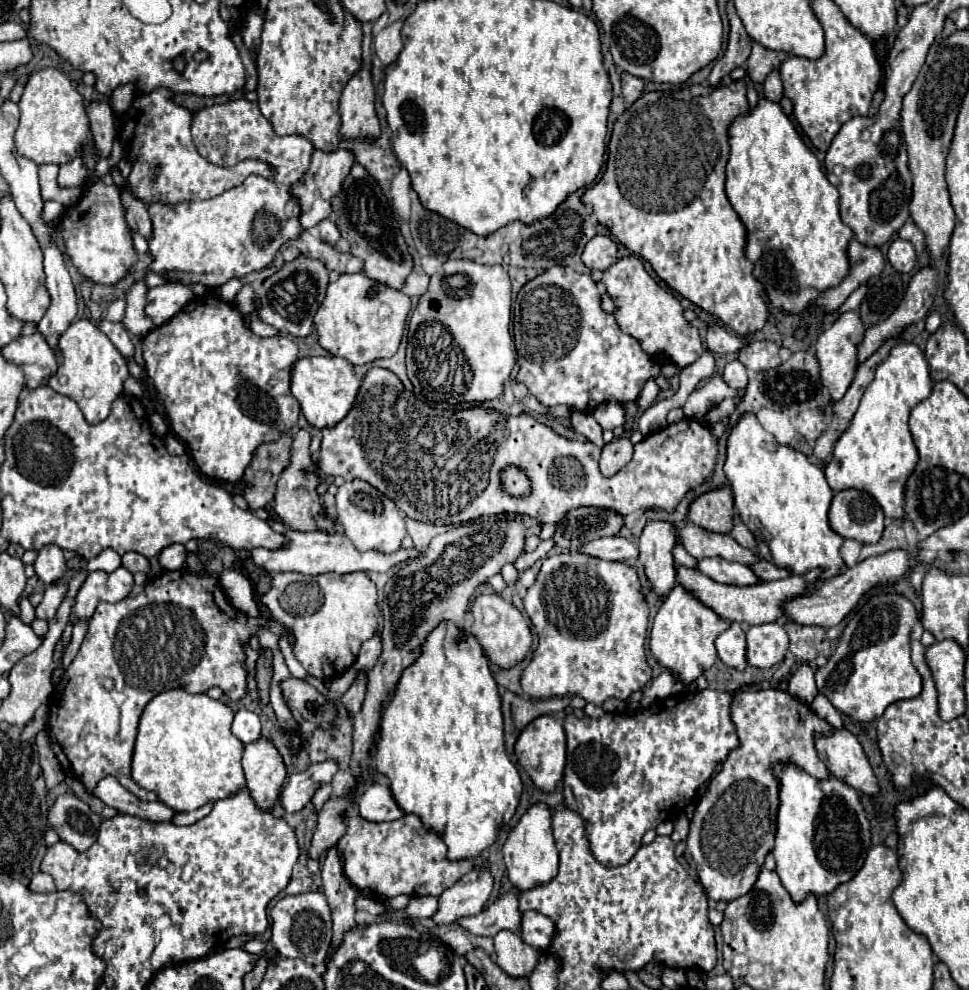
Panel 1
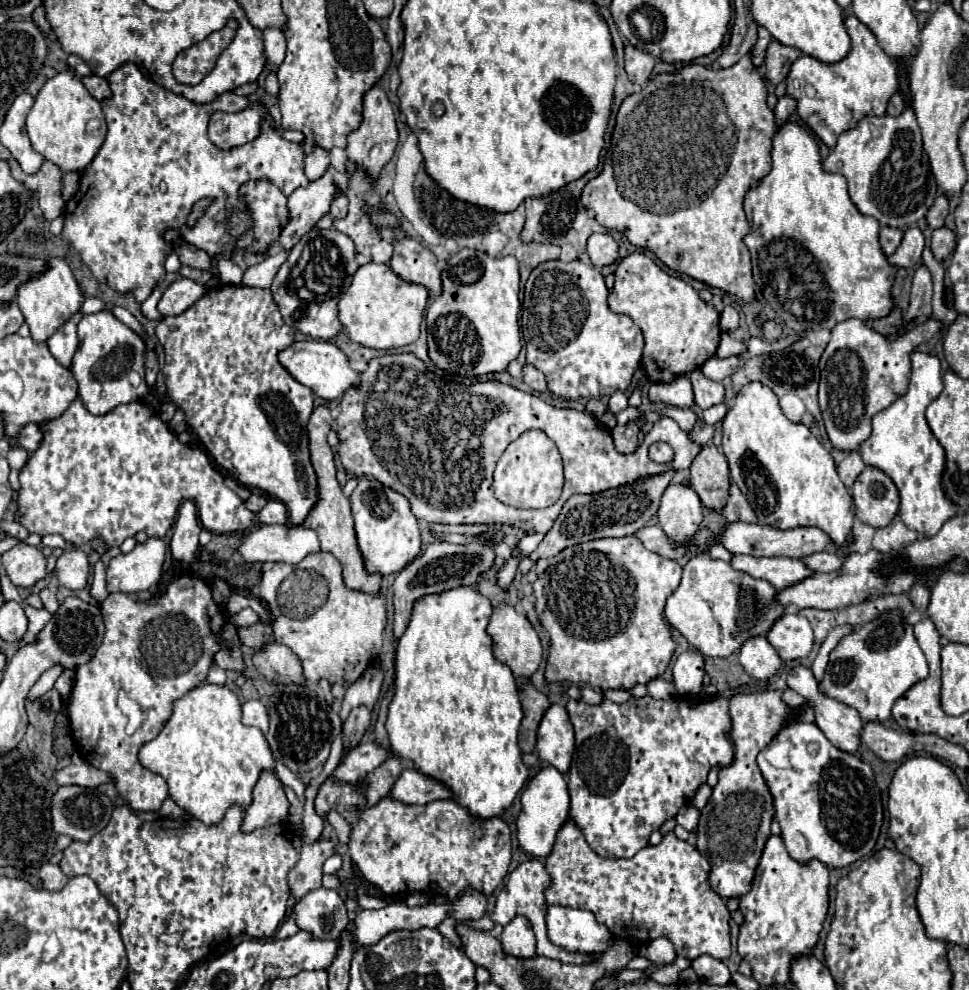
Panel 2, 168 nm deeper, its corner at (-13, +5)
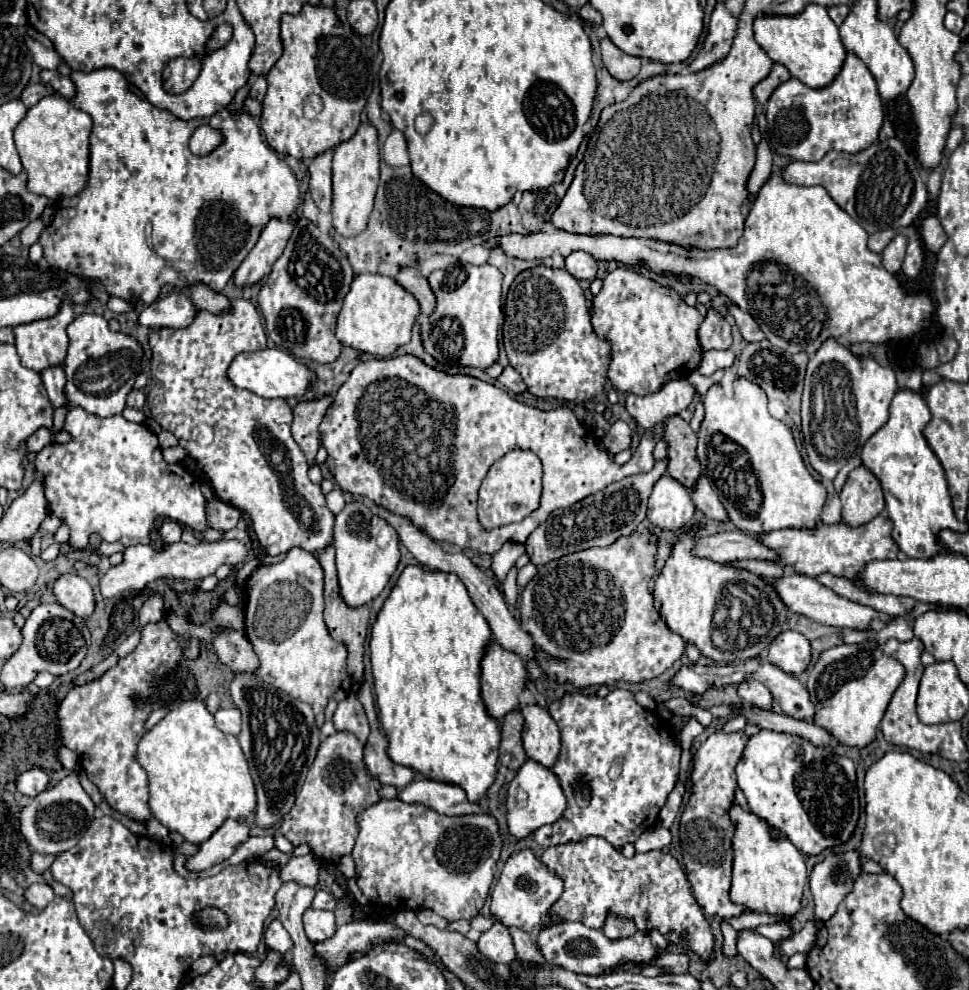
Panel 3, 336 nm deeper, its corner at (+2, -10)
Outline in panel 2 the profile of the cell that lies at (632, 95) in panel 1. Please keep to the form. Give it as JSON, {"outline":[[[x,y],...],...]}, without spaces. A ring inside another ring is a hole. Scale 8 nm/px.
{"outline":[[[630,43],[624,45],[624,53],[626,53],[626,73],[628,73],[630,81],[644,85],[650,79],[650,73],[654,67],[654,57],[648,51],[636,49]]]}

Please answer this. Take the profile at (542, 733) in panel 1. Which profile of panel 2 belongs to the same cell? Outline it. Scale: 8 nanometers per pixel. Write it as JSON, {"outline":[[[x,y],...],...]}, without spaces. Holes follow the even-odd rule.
{"outline":[[[550,705],[544,713],[538,727],[538,743],[536,749],[540,759],[560,769],[560,773],[568,771],[572,753],[574,753],[574,729],[568,719],[568,711],[562,705]]]}

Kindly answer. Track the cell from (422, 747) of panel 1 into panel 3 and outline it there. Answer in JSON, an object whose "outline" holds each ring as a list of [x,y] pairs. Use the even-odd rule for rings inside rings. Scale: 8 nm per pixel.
{"outline":[[[409,566],[379,612],[369,642],[377,716],[387,738],[387,756],[395,764],[413,768],[429,780],[461,786],[469,802],[479,802],[497,776],[501,724],[489,716],[479,684],[479,662],[491,638],[487,620],[475,608],[455,574]]]}

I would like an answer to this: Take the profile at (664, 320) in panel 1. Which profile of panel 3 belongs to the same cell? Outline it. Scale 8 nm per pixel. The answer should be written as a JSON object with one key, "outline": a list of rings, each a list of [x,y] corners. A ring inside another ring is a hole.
{"outline":[[[619,266],[607,274],[601,292],[593,298],[591,310],[593,330],[613,344],[613,360],[609,366],[611,384],[635,396],[655,394],[673,376],[679,376],[681,370],[693,372],[693,368],[699,368],[703,350],[697,330],[701,320],[699,310],[687,306],[677,292],[627,266]]]}

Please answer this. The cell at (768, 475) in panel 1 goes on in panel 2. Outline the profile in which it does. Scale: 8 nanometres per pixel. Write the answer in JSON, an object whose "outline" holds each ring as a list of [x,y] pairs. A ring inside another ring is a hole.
{"outline":[[[752,381],[736,393],[734,403],[722,421],[722,453],[728,459],[732,481],[736,481],[740,491],[746,495],[758,523],[778,529],[792,529],[800,525],[820,527],[832,537],[832,541],[836,541],[836,545],[842,545],[850,537],[854,521],[852,497],[836,473],[834,459],[806,425],[794,423],[782,413],[778,397],[768,385]]]}

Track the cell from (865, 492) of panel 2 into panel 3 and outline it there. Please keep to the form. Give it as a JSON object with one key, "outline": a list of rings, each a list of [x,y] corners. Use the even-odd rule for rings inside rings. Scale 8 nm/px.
{"outline":[[[865,466],[849,472],[839,498],[843,504],[843,522],[851,528],[867,524],[885,508],[879,480]]]}

